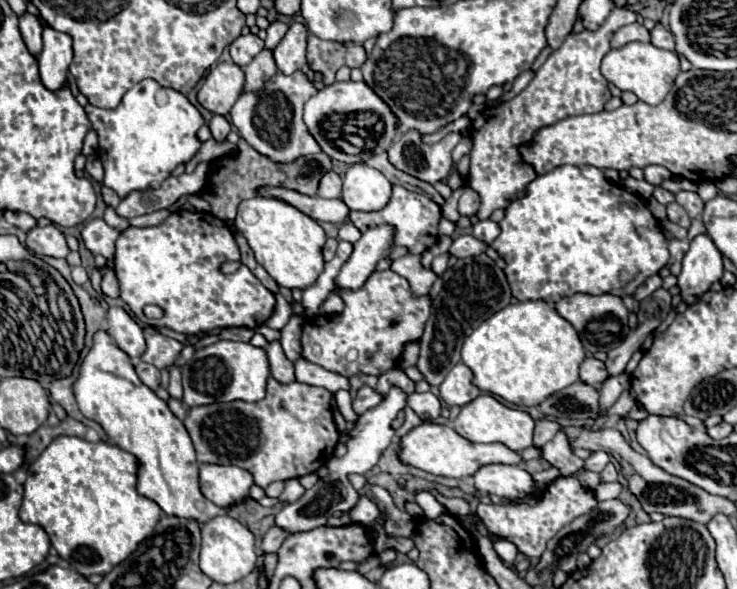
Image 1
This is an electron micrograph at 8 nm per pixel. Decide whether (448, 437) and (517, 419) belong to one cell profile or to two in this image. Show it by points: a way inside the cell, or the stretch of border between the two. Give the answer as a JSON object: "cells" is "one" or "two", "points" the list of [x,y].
{"cells":"two","points":[[452,424],[454,430],[460,436],[470,440],[470,442],[497,442],[504,444],[512,452],[519,453]]}

